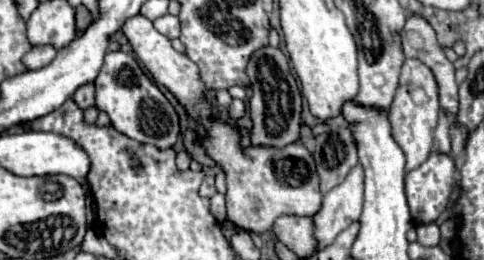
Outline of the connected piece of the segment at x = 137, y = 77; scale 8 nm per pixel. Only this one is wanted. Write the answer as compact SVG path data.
M122 51L108 53L104 59L104 67L100 69L96 77L96 107L100 111L106 111L112 125L128 135L130 139L136 139L140 143L156 145L158 149L168 149L178 141L180 135L180 119L170 101L162 95L162 91L146 77L146 73L140 69L138 61Z

